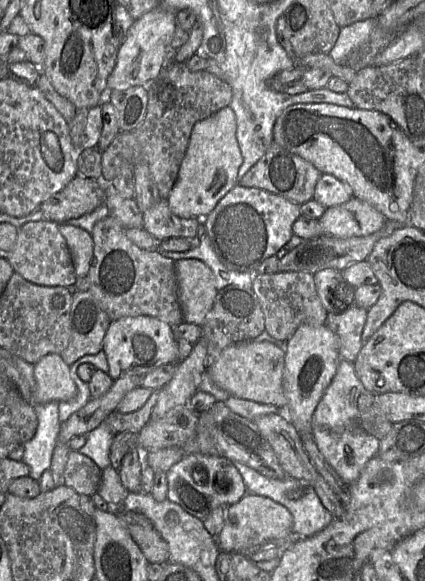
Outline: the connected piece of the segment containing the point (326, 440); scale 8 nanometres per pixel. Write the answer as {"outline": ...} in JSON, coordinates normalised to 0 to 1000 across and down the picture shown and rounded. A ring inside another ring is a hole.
{"outline":[[[800,616],[793,640],[748,694],[732,731],[732,745],[748,776],[807,830],[824,836],[845,823],[875,778],[889,778],[896,757],[866,747],[845,731],[840,688],[861,670],[835,640],[831,625]]]}

